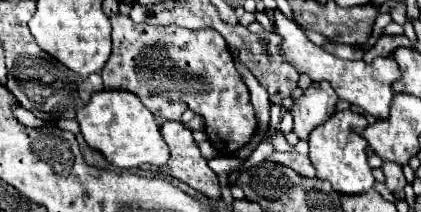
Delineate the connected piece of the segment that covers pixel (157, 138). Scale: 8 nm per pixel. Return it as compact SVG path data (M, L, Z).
M102 90L92 94L92 100L80 108L76 116L86 144L100 150L106 160L118 168L136 168L140 164L162 166L168 160L168 146L160 134L160 128L142 104L142 100L128 90Z

